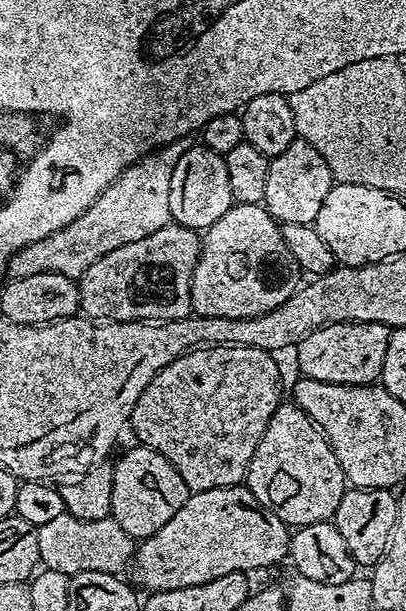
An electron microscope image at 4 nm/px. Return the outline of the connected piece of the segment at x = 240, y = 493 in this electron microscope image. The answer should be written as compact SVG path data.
M244 484L190 493L174 517L165 522L155 534L144 537L136 547L129 564L134 580L132 583L136 587L149 588L145 590L151 592L193 588L215 578L225 577L228 573L251 572L284 561L289 553L290 527L272 509L263 509L251 501L250 490Z

